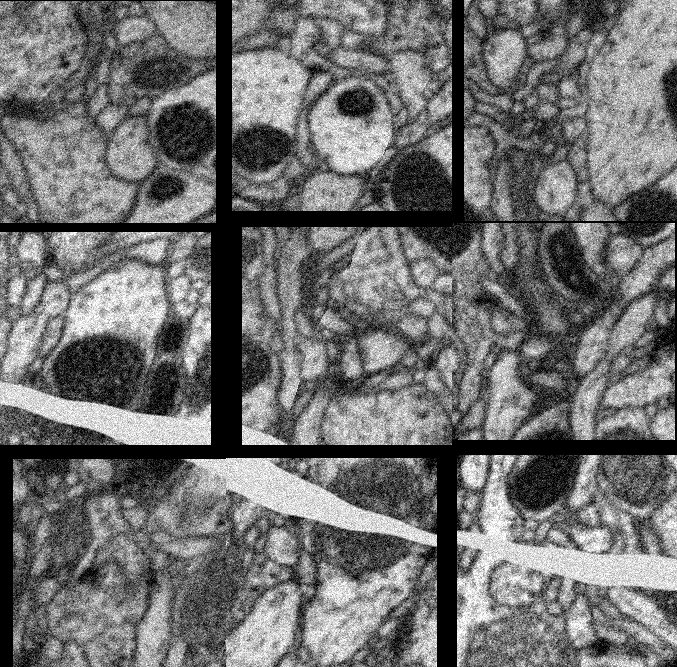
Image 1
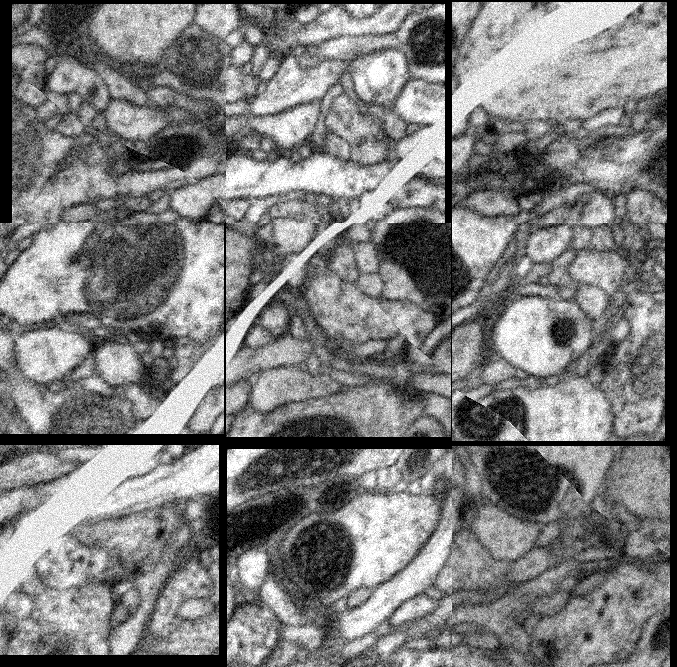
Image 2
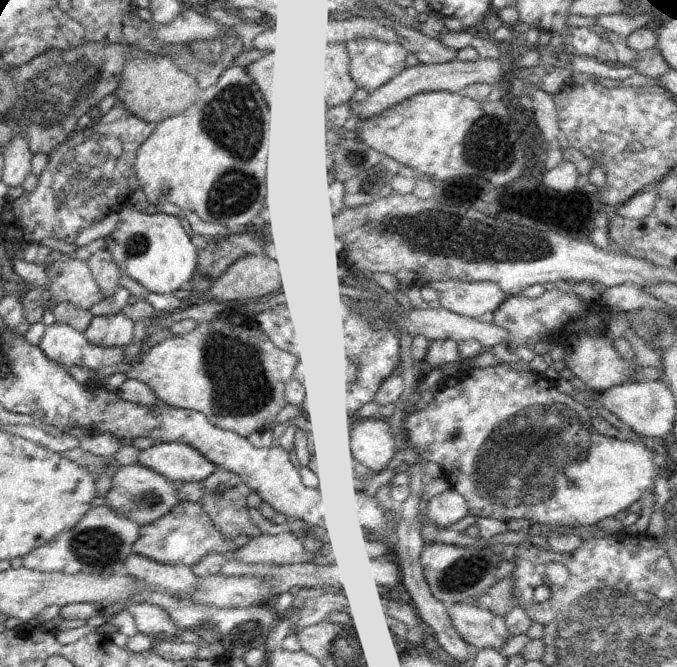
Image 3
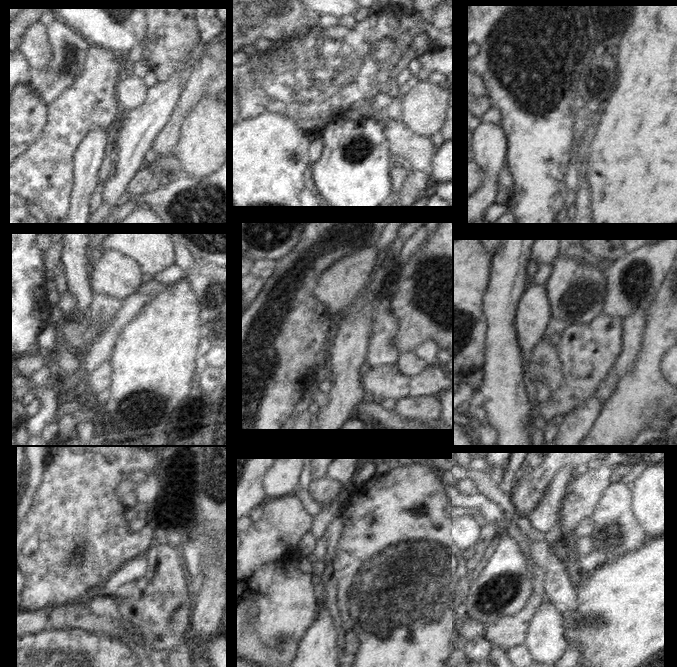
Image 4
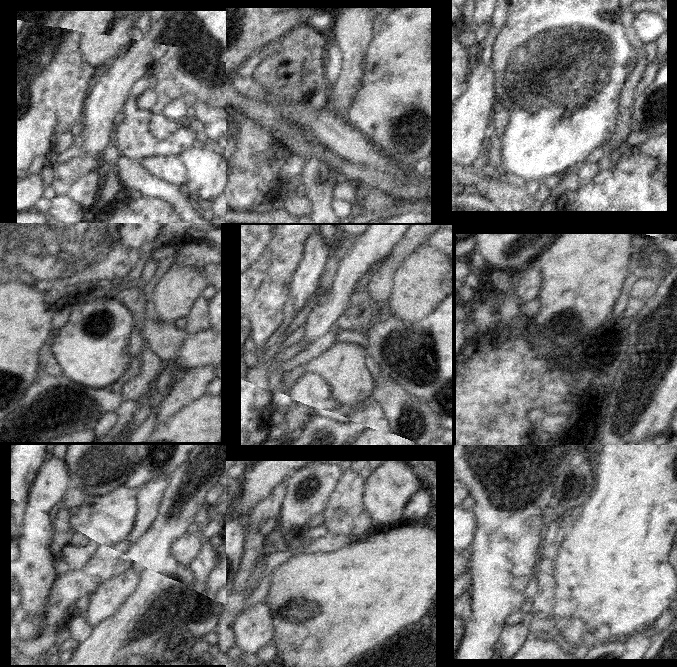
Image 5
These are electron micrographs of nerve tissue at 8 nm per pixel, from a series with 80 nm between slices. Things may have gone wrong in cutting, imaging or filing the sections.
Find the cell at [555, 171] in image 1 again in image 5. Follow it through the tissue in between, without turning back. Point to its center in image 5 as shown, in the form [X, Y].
[54, 478]

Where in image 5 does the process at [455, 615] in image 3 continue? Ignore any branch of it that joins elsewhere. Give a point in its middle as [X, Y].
[253, 627]

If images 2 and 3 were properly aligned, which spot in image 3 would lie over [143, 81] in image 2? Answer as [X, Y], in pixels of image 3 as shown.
[437, 655]

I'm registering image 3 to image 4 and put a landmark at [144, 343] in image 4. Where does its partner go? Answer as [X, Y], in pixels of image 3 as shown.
[422, 116]

